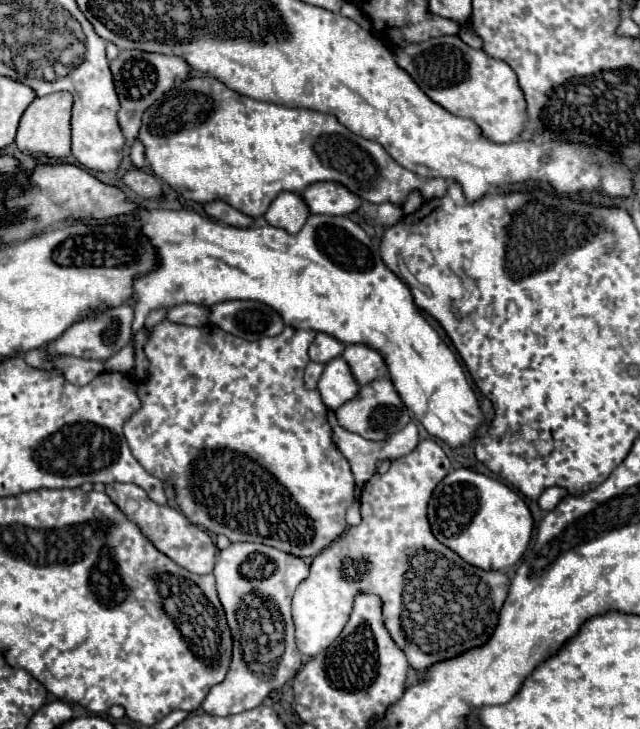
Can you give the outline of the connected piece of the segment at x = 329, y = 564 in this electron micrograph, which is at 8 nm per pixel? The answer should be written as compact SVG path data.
M425 439L425 441L419 441L419 445L405 457L399 457L391 463L389 471L387 473L375 473L365 485L363 485L363 493L361 493L361 517L363 521L357 525L357 527L349 527L345 531L345 535L341 535L337 541L333 541L333 545L325 547L311 563L311 573L305 581L299 583L297 591L295 591L295 597L293 597L293 623L295 623L295 639L297 639L297 647L303 655L307 657L315 657L319 653L323 653L337 637L339 633L343 631L349 615L351 615L351 607L353 607L353 597L355 593L359 591L367 591L367 593L377 593L381 599L383 599L383 611L387 613L387 629L391 633L391 637L395 639L395 643L403 649L403 653L407 655L407 661L413 669L417 671L425 671L429 665L437 663L437 661L443 661L443 659L449 659L449 657L457 657L461 655L465 649L471 649L471 647L477 647L477 645L483 645L491 631L495 629L497 625L497 617L499 617L499 609L507 597L507 591L509 591L509 579L503 571L483 571L473 565L469 565L467 561L463 561L455 551L451 551L449 547L445 547L441 541L437 541L431 533L431 527L429 527L429 519L427 519L427 503L429 503L429 497L433 493L433 489L437 487L437 483L451 471L451 463L445 455L445 451L431 439Z

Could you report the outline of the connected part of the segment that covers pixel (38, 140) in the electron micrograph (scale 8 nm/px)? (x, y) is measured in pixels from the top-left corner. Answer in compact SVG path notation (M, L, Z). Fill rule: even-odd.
M67 91L37 97L21 117L15 137L17 147L31 155L41 153L47 155L49 159L65 159L71 151L71 109L73 109L73 95Z

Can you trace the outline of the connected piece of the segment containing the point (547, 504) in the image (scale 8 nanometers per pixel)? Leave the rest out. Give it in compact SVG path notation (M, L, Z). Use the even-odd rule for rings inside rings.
M549 487L543 491L543 495L537 499L539 507L543 511L553 511L557 507L557 503L567 495L567 489L561 489L561 487Z

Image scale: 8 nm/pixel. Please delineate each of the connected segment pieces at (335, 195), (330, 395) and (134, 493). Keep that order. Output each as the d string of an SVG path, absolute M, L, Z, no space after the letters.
M335 181L313 183L301 193L301 197L305 197L311 213L323 215L349 215L361 205L361 199L355 193Z
M335 357L325 365L317 391L321 393L323 403L335 411L339 405L353 399L357 395L359 387L349 371L349 365L341 357Z
M115 483L111 489L107 485L105 493L127 515L127 519L133 521L141 529L141 533L161 553L165 553L169 559L173 559L179 567L183 567L183 569L187 569L191 573L199 573L199 575L205 575L205 573L213 571L215 555L217 555L215 543L211 541L207 531L193 525L179 509L173 509L169 505L157 505L155 501L149 499L149 495L139 485L133 485L133 483Z

